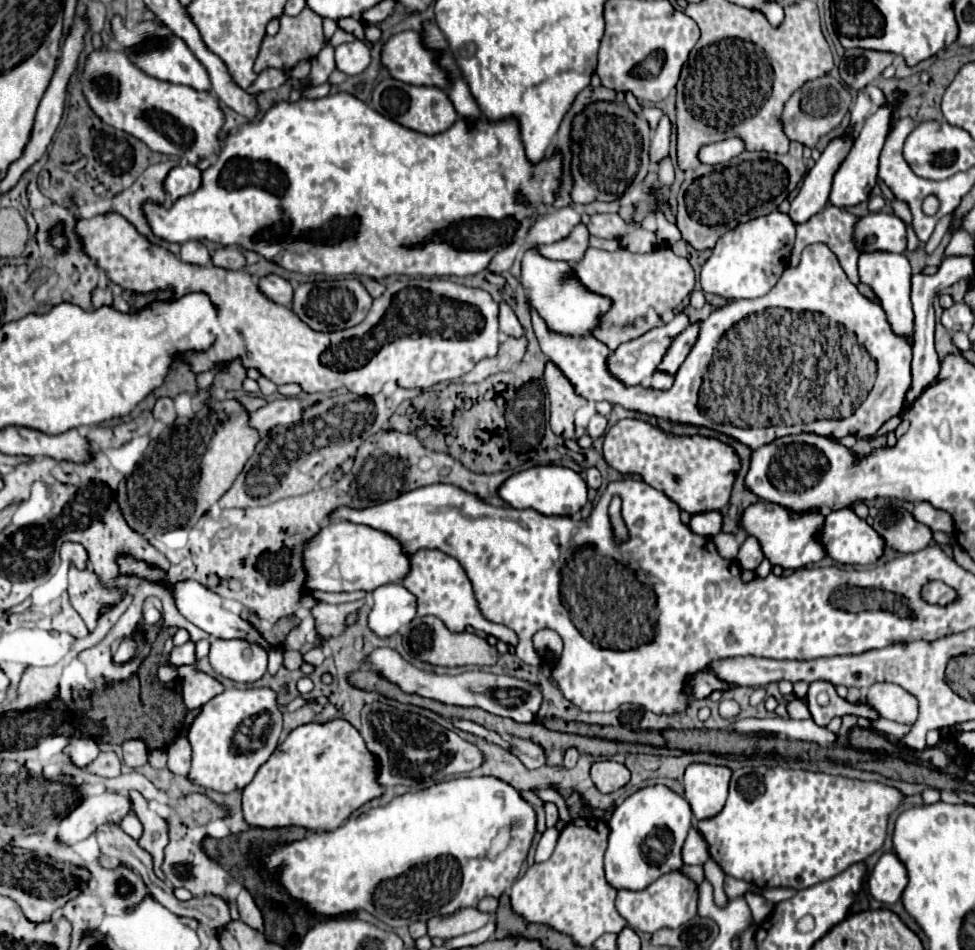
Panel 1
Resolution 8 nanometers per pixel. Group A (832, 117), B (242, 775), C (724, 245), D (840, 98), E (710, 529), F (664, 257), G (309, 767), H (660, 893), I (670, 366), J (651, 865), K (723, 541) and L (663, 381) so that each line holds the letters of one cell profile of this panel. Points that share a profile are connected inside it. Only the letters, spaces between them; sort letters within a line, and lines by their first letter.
A D
B
C
E
F
G
H
I
J
K
L

